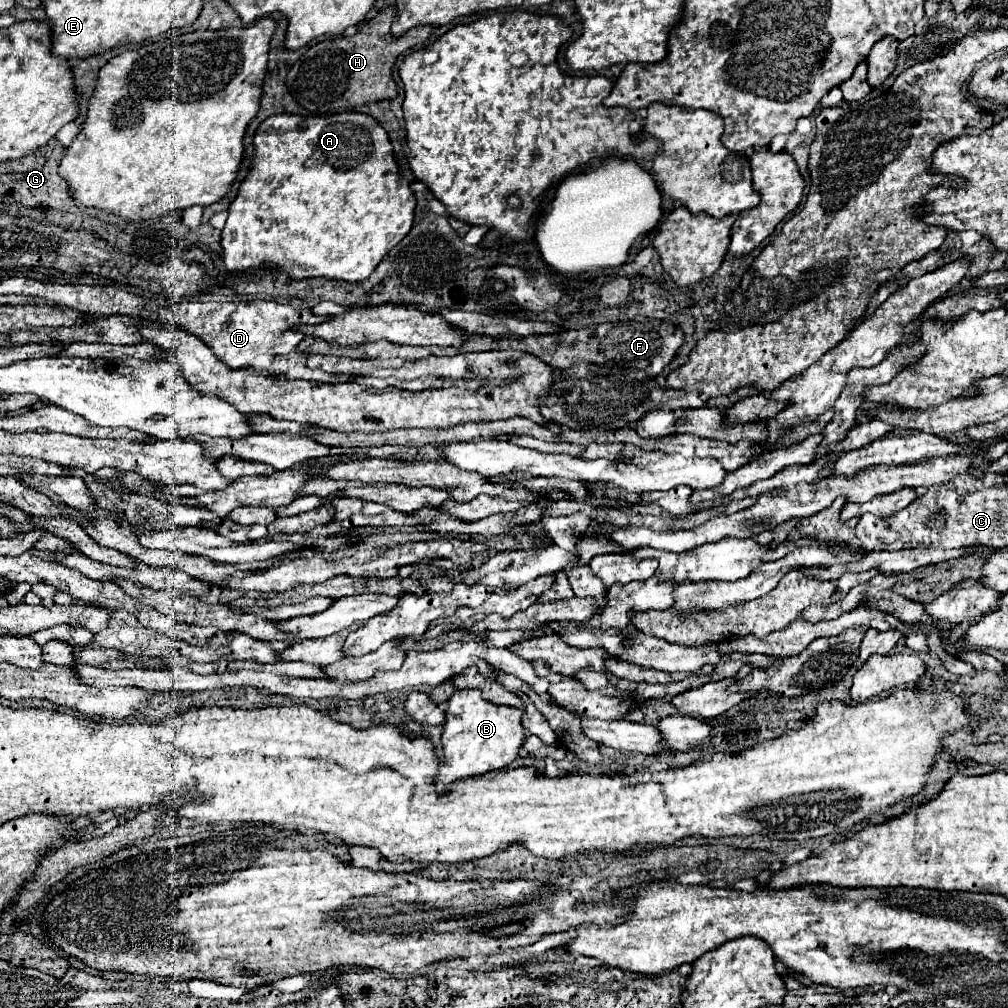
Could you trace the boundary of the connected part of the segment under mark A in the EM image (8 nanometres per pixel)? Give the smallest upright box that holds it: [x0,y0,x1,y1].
[221,111,415,283]

